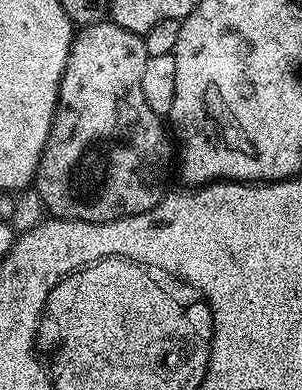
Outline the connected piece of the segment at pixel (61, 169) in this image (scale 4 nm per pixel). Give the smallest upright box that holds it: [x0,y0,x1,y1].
[34,19,174,223]

